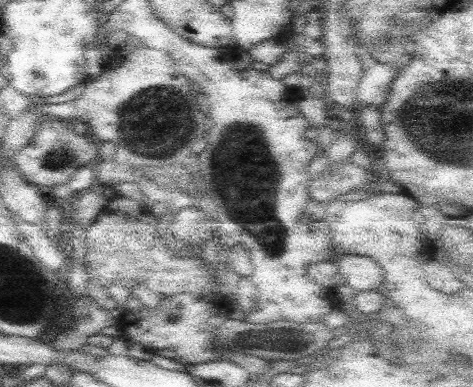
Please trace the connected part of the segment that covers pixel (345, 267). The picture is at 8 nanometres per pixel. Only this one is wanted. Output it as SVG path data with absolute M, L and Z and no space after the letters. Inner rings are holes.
M338 252L334 261L338 265L338 275L344 278L343 283L351 286L356 292L377 289L384 280L384 269L372 257Z

